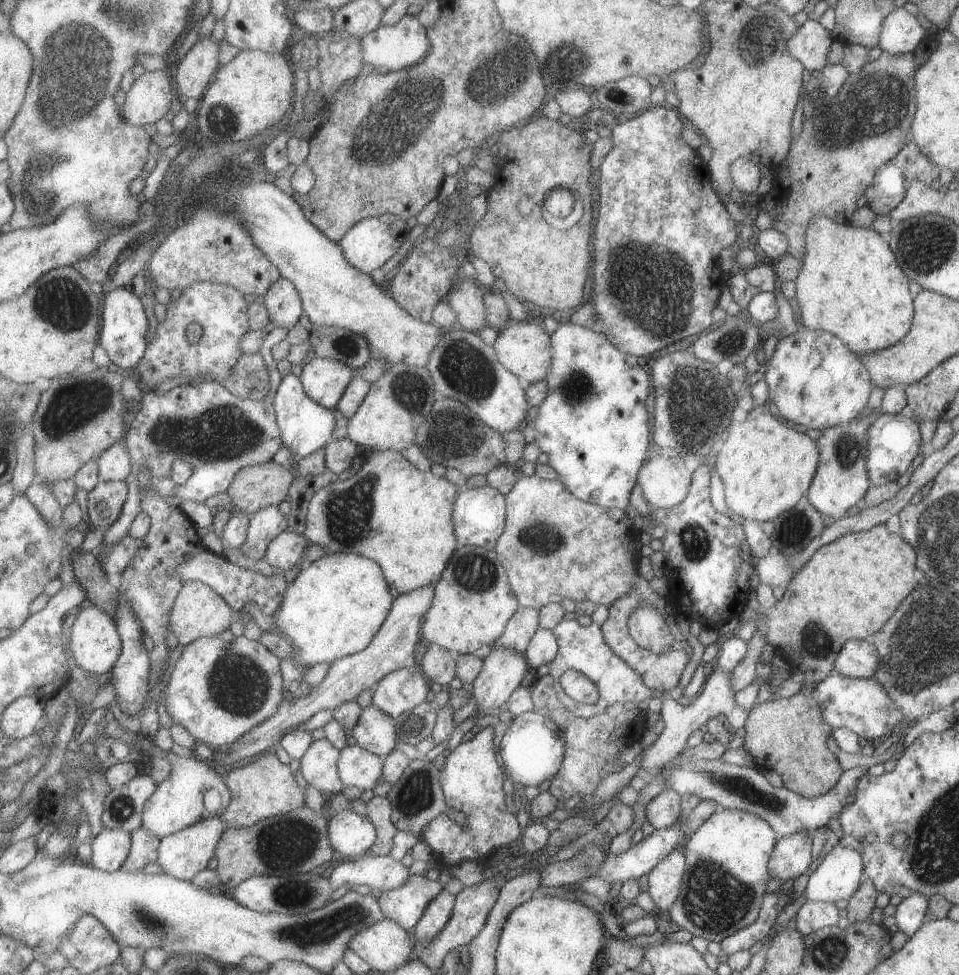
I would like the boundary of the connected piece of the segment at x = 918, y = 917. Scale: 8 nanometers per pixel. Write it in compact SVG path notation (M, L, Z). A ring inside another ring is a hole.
M913 893L897 906L894 916L899 931L910 937L925 921L928 900L922 894Z

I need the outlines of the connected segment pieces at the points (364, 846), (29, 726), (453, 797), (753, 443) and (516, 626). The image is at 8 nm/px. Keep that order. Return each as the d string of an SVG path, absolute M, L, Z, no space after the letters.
M348 808L329 820L330 841L345 860L367 853L377 840L377 828L368 815L357 814Z
M30 696L11 703L5 711L1 730L13 740L31 736L41 726L46 713L46 700Z
M489 725L478 730L470 741L451 750L446 757L441 778L449 810L432 820L420 836L435 850L439 862L455 866L464 860L475 860L485 864L500 849L513 844L524 834L516 811L511 812L505 802L505 772L499 755L495 730Z
M768 404L753 407L743 422L730 422L718 450L715 468L725 488L725 504L748 522L773 520L805 496L818 459L814 441L772 416Z
M521 606L520 610L510 620L504 635L501 636L497 644L491 649L494 649L497 645L505 645L526 654L532 638L541 628L540 616L540 609Z

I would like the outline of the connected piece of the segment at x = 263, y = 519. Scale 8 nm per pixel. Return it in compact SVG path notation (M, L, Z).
M278 505L262 508L251 516L247 542L240 550L251 560L261 560L268 555L269 545L289 528L289 520Z

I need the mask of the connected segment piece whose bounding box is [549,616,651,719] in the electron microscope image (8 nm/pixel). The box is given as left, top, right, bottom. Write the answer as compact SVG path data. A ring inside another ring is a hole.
M573 616L563 619L556 627L555 634L560 644L560 651L557 658L549 664L549 674L555 680L556 691L560 702L577 717L589 717L602 713L607 707L611 707L615 703L639 703L641 700L650 699L650 691L643 683L640 674L633 670L631 666L625 664L609 648L609 645L604 640L604 635L601 632L600 626L596 623L591 623L588 627L579 624ZM567 669L577 669L589 676L589 680L596 684L598 697L594 703L585 704L575 700L562 685L561 677Z

